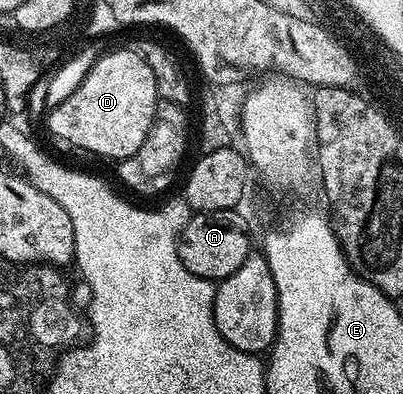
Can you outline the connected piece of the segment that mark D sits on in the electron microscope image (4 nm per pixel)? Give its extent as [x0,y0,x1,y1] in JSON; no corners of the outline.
[45,48,161,156]

